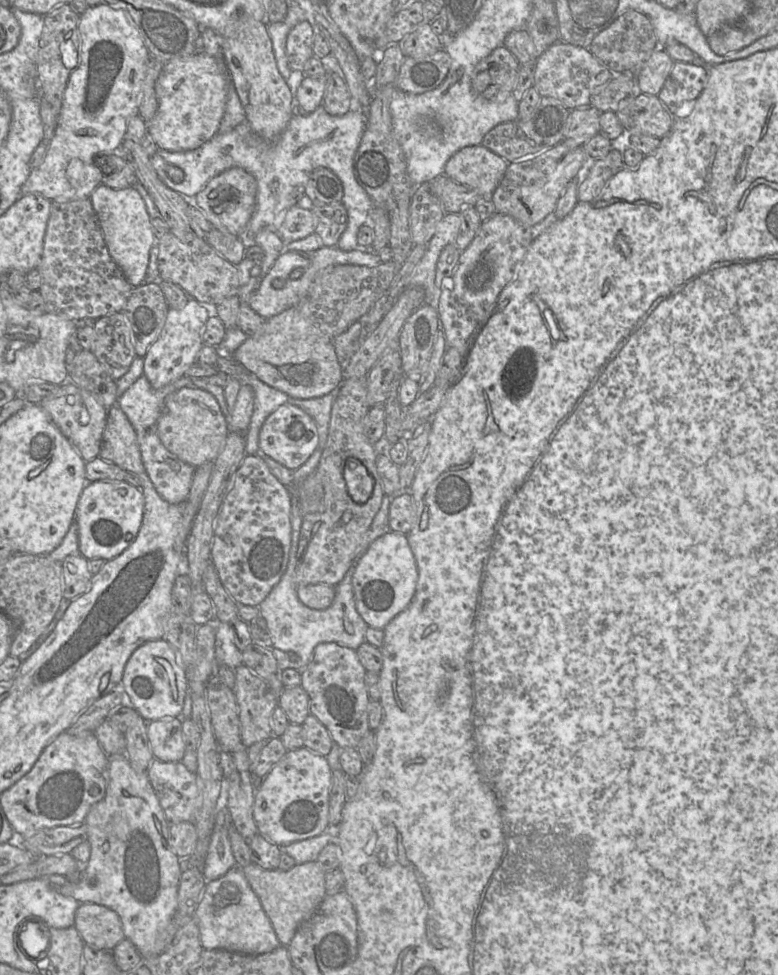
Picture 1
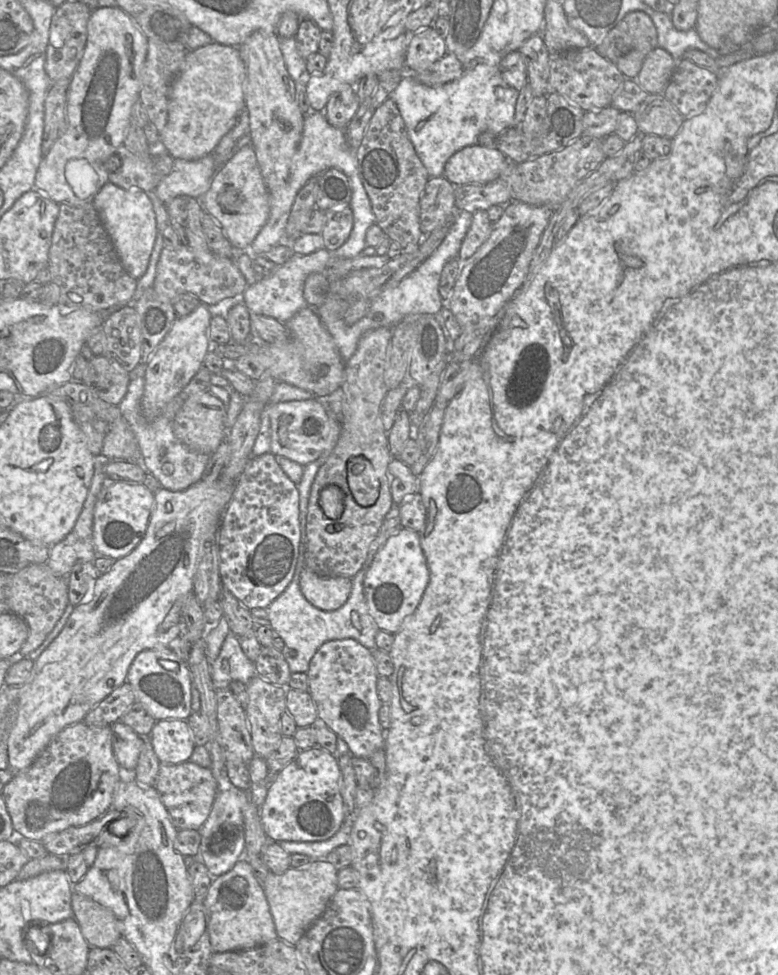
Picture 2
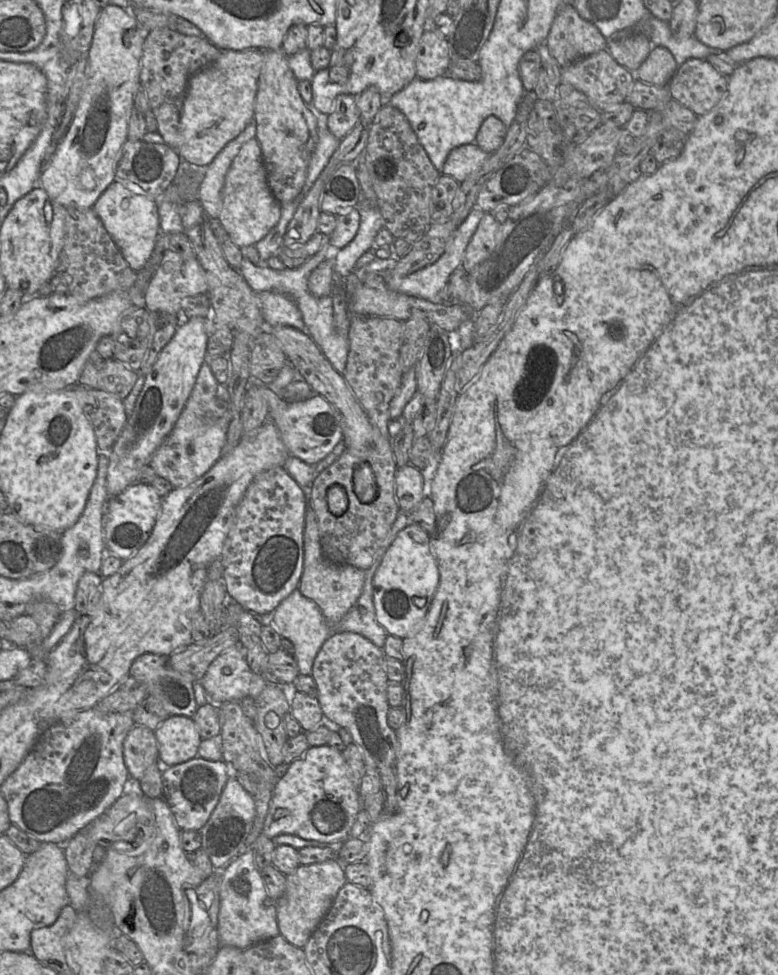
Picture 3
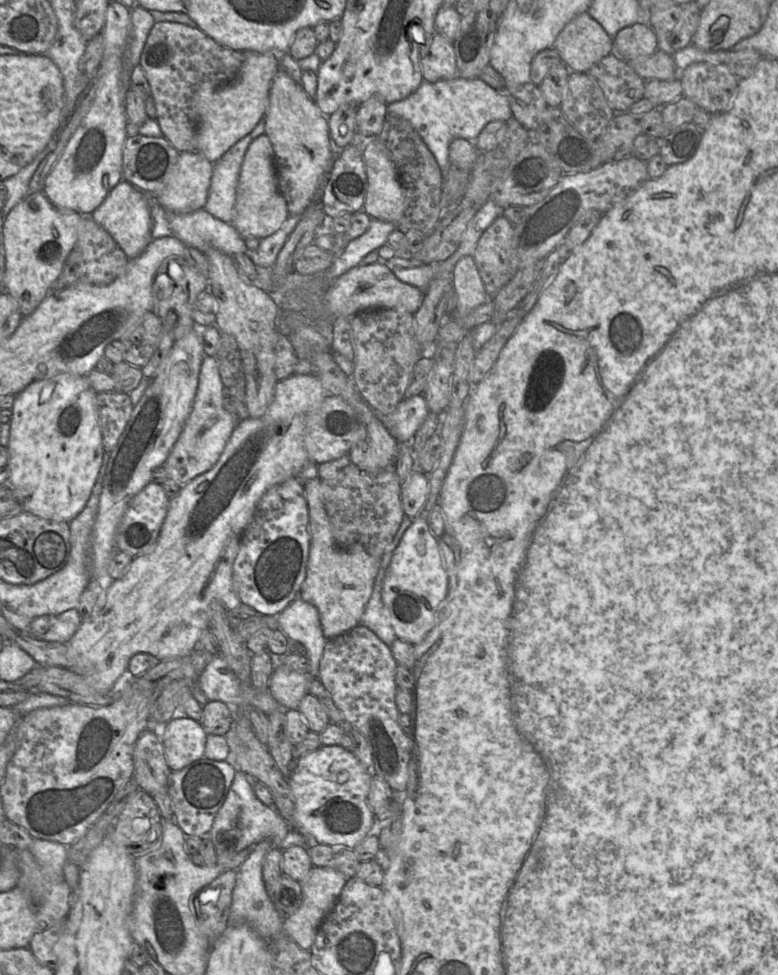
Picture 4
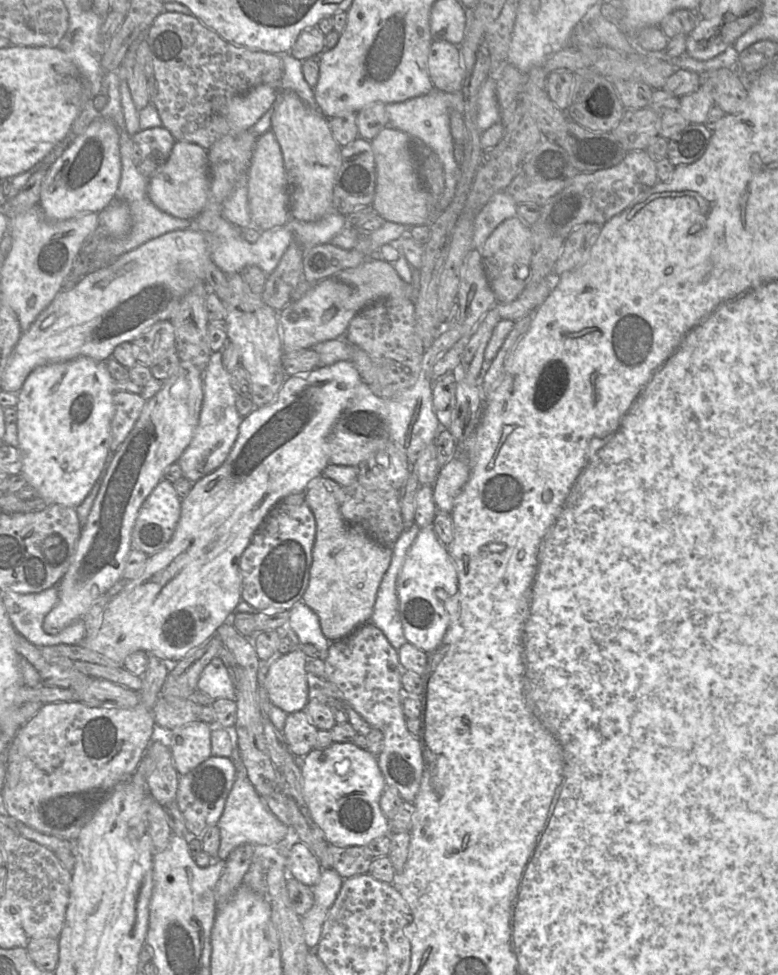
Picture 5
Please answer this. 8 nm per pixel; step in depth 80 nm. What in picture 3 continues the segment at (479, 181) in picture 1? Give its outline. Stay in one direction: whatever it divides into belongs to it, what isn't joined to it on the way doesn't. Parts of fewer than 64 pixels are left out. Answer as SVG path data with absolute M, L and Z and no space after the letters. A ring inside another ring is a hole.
M475 142L458 146L448 154L442 174L462 183L481 169L489 155L490 153L483 151Z

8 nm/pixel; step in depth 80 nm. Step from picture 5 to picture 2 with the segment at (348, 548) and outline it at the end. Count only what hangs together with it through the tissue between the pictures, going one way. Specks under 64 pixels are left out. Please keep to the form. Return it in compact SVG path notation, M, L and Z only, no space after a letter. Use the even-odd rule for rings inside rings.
M300 533L300 549L297 572L300 572L299 587L305 599L318 609L334 611L347 601L352 579L346 577L323 577L305 567L306 533Z

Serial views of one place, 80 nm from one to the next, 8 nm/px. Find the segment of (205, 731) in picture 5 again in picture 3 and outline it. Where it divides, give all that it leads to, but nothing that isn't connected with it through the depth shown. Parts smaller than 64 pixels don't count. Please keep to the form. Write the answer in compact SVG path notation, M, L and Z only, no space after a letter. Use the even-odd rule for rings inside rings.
M168 716L155 730L158 759L163 767L174 766L197 757L202 741L191 717Z

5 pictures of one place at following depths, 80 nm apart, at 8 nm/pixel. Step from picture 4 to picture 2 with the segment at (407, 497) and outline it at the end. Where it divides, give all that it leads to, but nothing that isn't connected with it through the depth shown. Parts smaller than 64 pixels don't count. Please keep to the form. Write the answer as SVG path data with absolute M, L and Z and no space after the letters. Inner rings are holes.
M392 458L388 465L391 494L394 504L399 506L410 495L419 493L419 477L410 466L398 458Z

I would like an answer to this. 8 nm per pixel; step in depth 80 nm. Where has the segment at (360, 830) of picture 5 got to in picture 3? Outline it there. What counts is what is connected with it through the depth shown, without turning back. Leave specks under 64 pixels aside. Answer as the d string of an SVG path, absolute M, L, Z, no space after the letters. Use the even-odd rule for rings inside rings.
M328 746L309 747L302 756L287 767L275 767L278 779L272 788L272 797L261 833L272 839L280 834L296 835L318 843L343 843L361 811L361 799L342 752Z

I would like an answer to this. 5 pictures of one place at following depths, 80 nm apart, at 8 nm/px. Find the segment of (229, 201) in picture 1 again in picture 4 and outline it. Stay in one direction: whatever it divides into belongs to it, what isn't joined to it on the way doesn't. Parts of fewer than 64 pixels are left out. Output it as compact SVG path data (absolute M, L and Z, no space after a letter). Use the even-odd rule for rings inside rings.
M263 133L250 143L245 153L236 188L235 217L231 224L243 239L263 239L277 231L289 215L277 184L272 144Z

